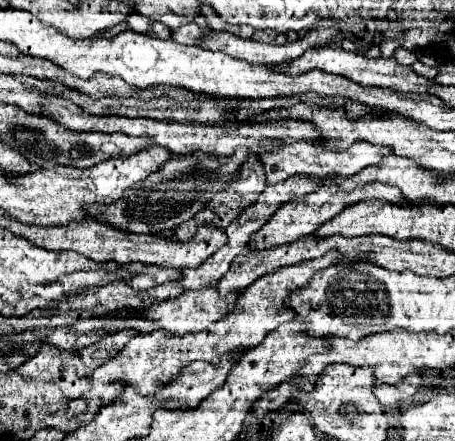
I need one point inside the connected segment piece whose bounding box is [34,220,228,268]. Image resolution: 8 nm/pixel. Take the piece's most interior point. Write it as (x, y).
(102, 244)

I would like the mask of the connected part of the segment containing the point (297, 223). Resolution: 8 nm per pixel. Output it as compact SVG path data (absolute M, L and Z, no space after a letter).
M372 182L372 184L366 184L362 188L354 188L352 192L344 192L340 186L320 186L316 192L312 194L306 194L306 196L300 196L284 206L278 208L278 212L272 216L260 230L256 230L252 236L250 236L250 250L264 250L264 248L270 248L270 246L279 246L286 244L286 242L294 242L302 236L308 236L308 234L314 234L318 230L318 226L322 226L324 222L328 222L330 218L334 218L336 214L340 214L346 206L350 204L356 204L356 202L362 202L362 200L368 200L368 198L382 198L382 200L388 200L388 202L394 202L394 200L402 200L404 196L394 188L394 186L388 186L388 184L380 184L380 182Z

